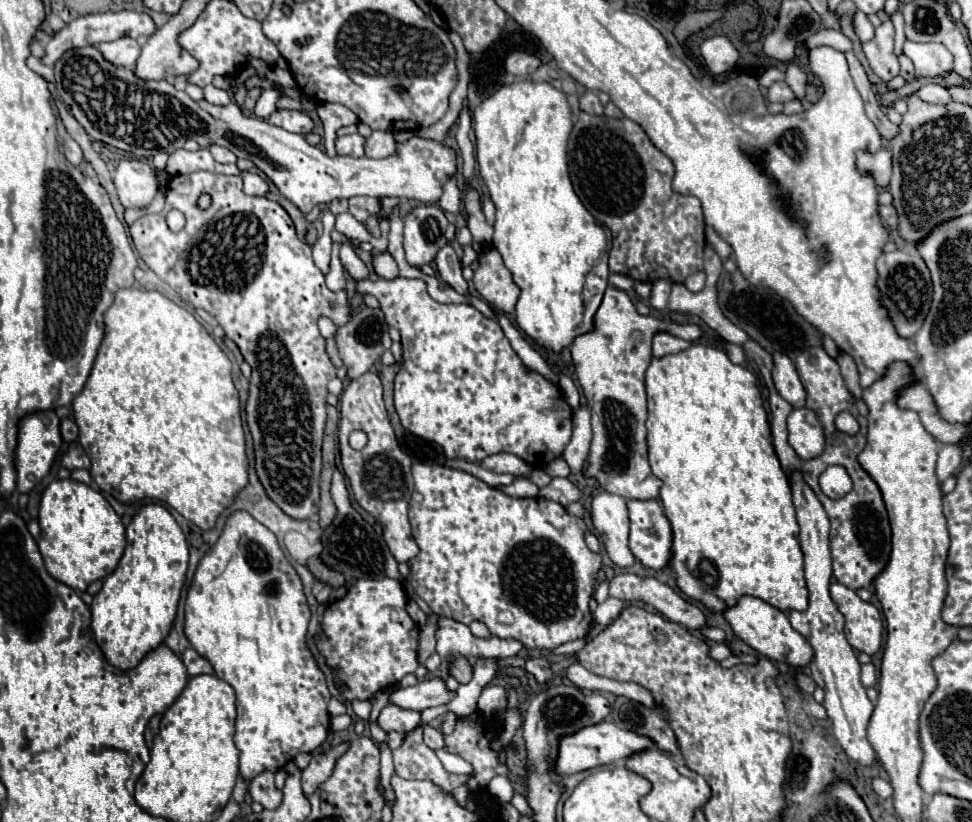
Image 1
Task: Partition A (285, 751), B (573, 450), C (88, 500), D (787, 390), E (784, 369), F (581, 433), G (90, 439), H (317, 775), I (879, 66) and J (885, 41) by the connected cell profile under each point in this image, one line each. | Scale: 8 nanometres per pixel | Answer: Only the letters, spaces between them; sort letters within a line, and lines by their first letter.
A
B F
C
D E
G
H
I J

